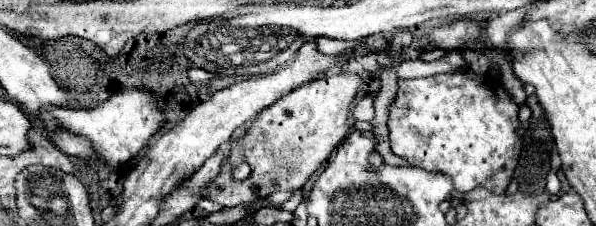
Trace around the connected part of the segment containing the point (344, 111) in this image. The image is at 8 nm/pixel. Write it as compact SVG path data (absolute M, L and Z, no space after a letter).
M342 71L336 75L326 75L294 89L274 105L260 111L246 127L246 159L252 167L252 173L244 181L234 181L228 175L228 159L224 159L222 173L216 177L216 183L212 183L212 191L208 191L206 197L224 207L236 207L240 203L250 203L256 197L266 197L274 191L304 187L316 169L350 133L352 105L364 83L366 79L356 73Z

